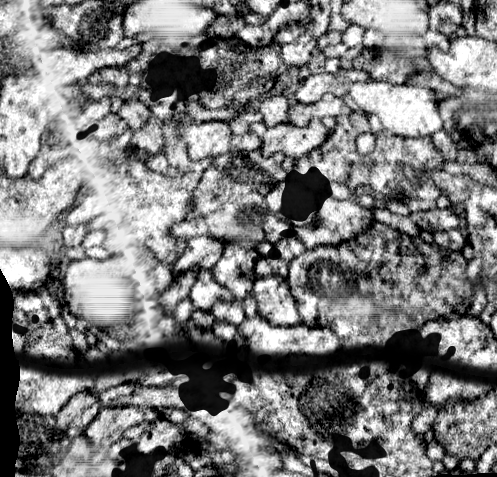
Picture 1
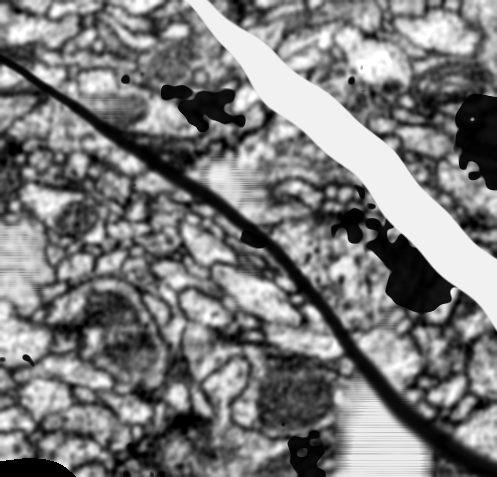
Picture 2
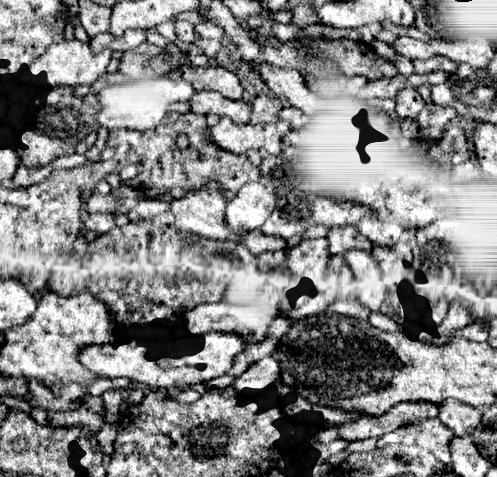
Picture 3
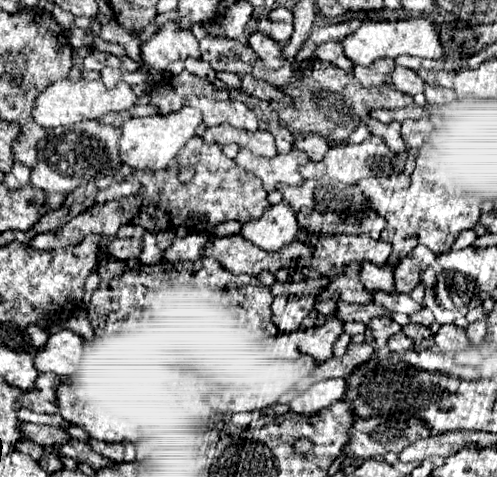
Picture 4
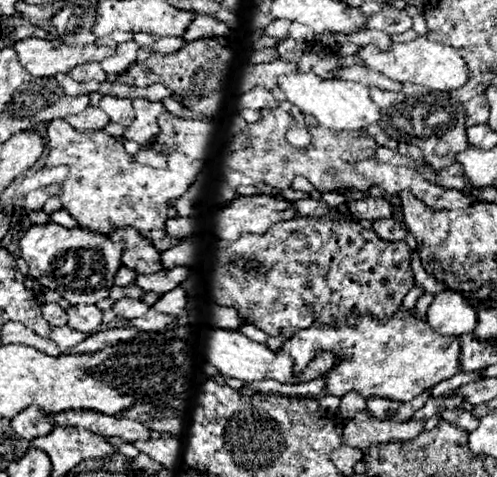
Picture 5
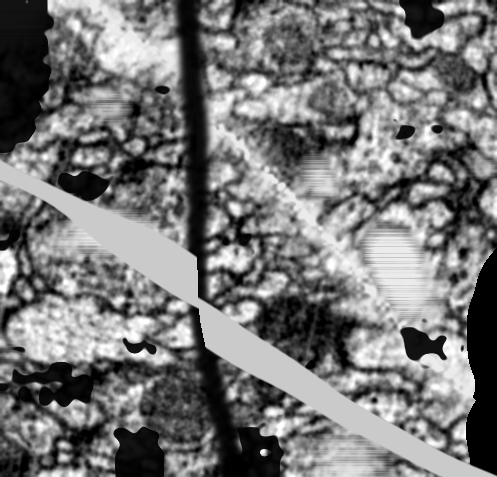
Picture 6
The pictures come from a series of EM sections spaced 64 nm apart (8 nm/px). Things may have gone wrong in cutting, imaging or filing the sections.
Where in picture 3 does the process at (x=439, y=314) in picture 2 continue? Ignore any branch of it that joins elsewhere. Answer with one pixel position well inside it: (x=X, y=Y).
(x=4, y=305)

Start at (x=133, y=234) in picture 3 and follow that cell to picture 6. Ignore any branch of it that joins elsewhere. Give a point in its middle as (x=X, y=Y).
(x=157, y=222)

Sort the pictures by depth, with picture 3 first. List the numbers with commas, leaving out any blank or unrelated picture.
3, 1, 5, 4, 6, 2

